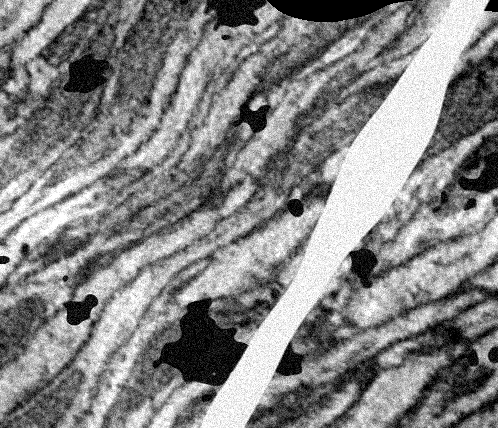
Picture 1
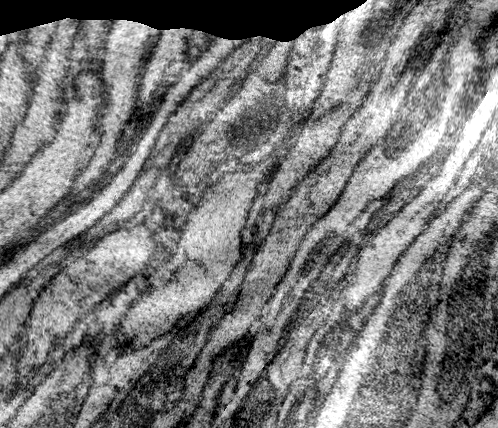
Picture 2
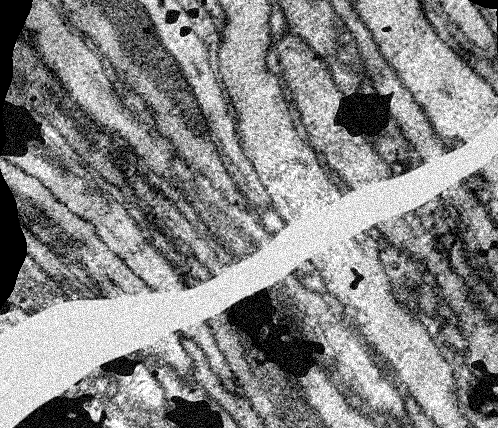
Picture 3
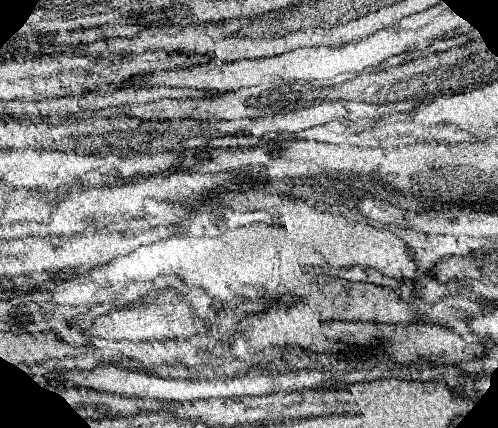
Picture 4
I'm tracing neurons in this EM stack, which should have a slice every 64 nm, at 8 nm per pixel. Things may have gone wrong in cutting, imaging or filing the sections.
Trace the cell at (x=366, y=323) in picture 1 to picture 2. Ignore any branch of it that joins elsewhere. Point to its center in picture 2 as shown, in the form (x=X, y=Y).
(x=115, y=255)

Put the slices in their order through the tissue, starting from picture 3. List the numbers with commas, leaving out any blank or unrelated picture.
3, 4, 2, 1

